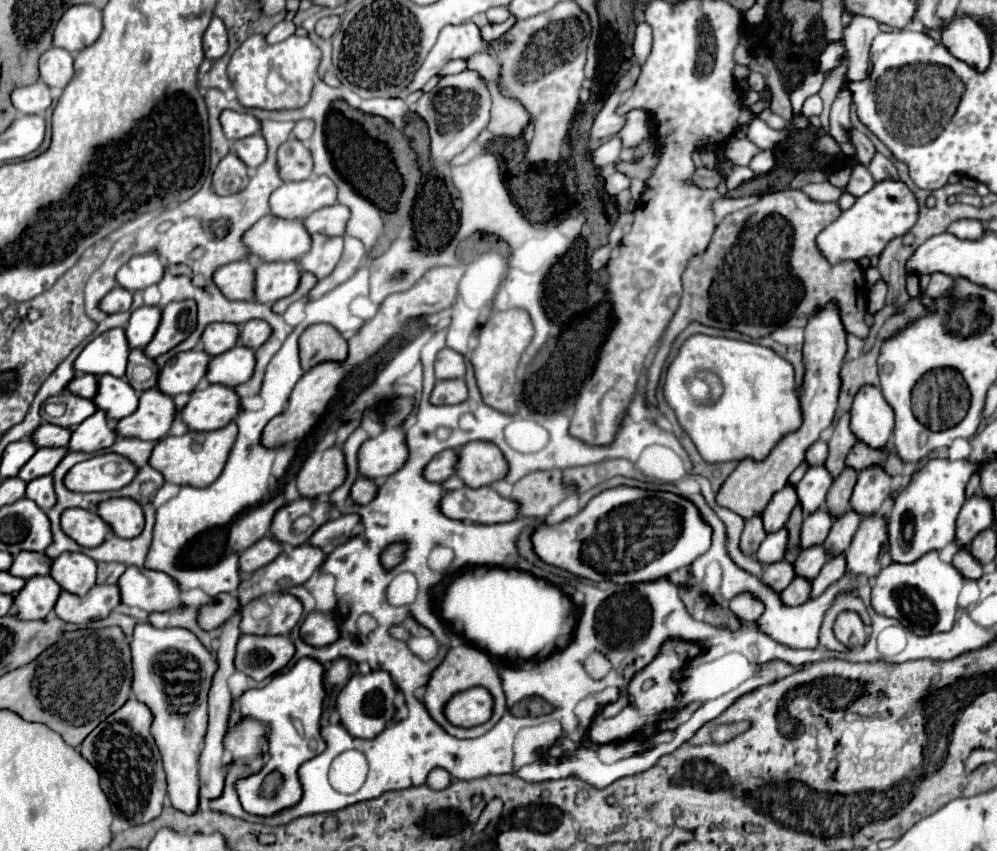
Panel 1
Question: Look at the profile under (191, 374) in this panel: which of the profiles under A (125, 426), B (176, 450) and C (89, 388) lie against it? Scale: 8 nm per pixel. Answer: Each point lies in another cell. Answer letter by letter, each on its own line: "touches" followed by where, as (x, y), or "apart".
A: touches (163, 391)
B: apart
C: apart

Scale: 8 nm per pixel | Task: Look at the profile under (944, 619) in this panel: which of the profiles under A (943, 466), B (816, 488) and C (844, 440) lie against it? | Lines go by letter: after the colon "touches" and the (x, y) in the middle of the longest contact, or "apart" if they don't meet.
A: touches (914, 560)
B: apart
C: apart

